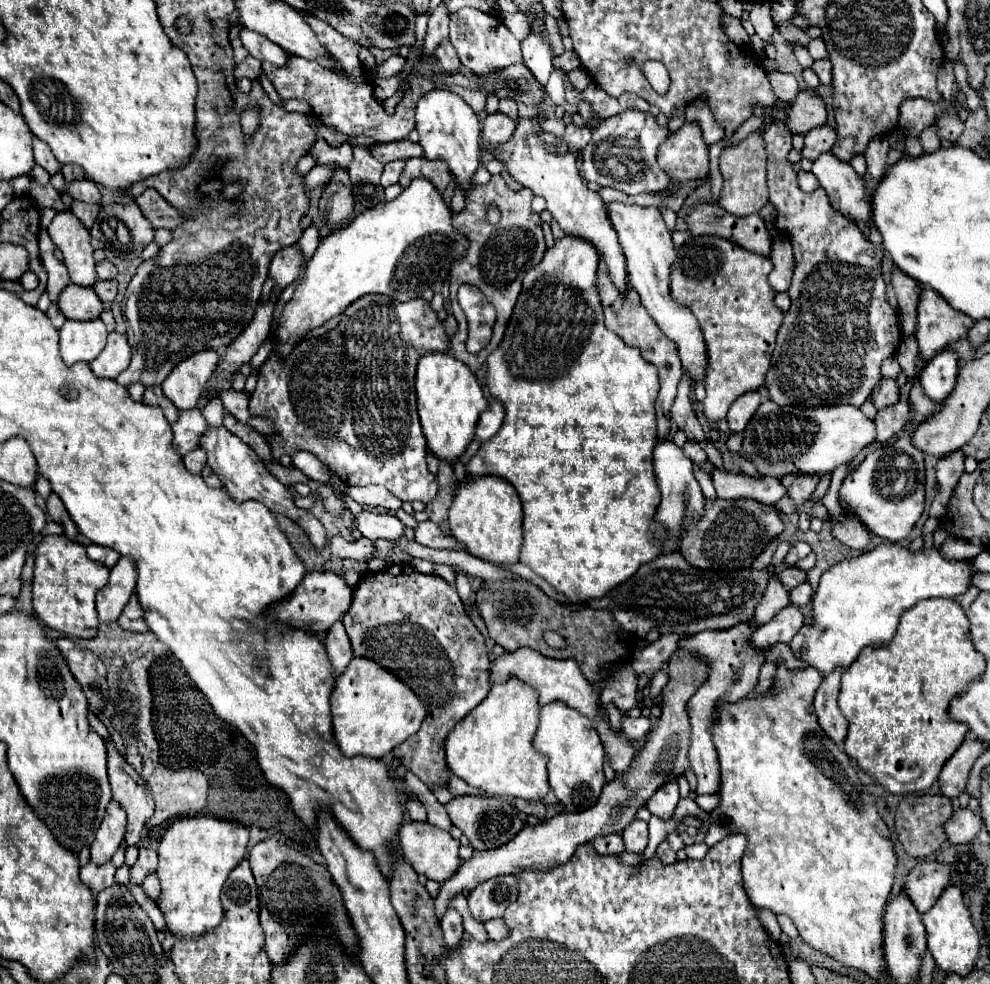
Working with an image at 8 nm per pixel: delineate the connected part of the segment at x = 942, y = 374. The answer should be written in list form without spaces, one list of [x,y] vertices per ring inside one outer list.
[[[944,350],[936,354],[930,362],[926,362],[918,378],[924,394],[932,402],[942,404],[944,398],[952,392],[956,384],[956,376],[958,376],[958,358],[954,352]]]

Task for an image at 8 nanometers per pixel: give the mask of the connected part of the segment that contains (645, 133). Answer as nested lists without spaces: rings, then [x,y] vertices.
[[[626,110],[608,120],[602,120],[598,126],[588,126],[592,130],[592,140],[584,148],[582,170],[588,182],[600,186],[622,190],[630,196],[636,194],[656,194],[670,186],[668,176],[656,164],[656,150],[660,142],[668,138],[668,128],[658,126],[656,118],[650,112]]]

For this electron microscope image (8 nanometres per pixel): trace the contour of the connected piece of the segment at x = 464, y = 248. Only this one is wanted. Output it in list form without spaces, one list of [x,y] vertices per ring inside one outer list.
[[[416,178],[398,198],[358,214],[344,228],[324,236],[304,280],[278,320],[278,352],[288,356],[306,332],[338,316],[360,296],[386,294],[408,302],[420,298],[436,282],[446,280],[452,264],[468,252],[468,238],[452,226],[452,216],[442,192],[430,180]]]

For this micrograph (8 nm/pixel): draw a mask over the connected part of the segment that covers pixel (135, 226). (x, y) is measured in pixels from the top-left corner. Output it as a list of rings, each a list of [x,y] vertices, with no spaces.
[[[136,202],[106,204],[100,208],[96,222],[90,228],[92,238],[98,238],[118,258],[134,260],[144,246],[152,242],[154,228],[144,218]]]

